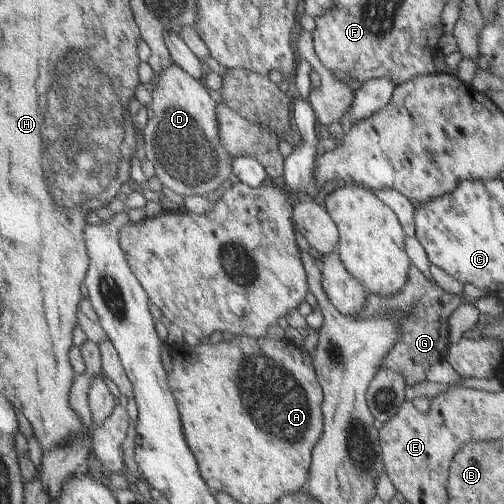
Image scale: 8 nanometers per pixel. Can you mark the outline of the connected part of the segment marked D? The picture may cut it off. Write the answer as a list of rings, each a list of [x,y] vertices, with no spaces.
[[[171,63],[154,79],[155,93],[150,108],[154,112],[145,130],[147,152],[165,189],[184,198],[213,194],[234,172],[234,158],[221,142],[218,104],[209,90],[181,66]]]

